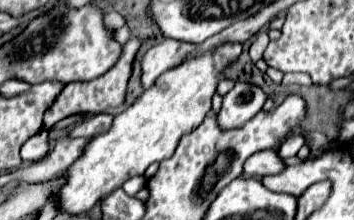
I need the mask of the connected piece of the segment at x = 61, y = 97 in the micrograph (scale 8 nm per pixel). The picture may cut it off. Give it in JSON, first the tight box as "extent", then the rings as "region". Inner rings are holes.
{"extent":[43,37,143,129],"region":[[[139,37],[129,39],[123,45],[121,59],[105,75],[101,75],[101,77],[97,77],[93,81],[73,81],[73,83],[67,83],[63,87],[63,91],[57,95],[57,99],[53,101],[53,105],[45,111],[45,117],[43,117],[45,129],[51,129],[59,119],[69,117],[73,113],[91,113],[91,115],[95,115],[95,113],[103,113],[107,109],[119,109],[119,107],[123,107],[125,97],[127,97],[127,85],[129,85],[131,71],[133,71],[133,61],[135,61],[135,55],[137,55],[141,43],[143,43],[143,39],[139,39]]]}

